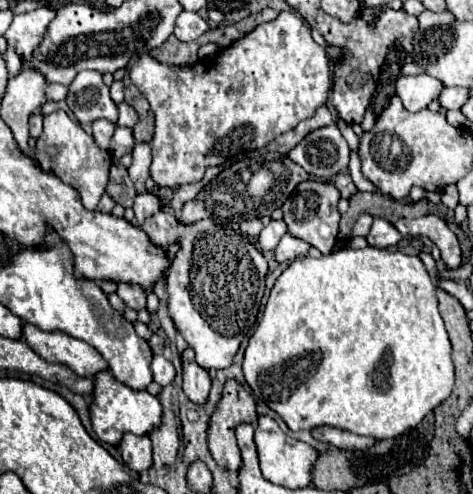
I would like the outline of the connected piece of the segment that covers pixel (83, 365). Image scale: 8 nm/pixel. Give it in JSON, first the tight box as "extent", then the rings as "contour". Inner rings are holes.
{"extent":[22,324,106,376],"contour":[[[34,324],[22,326],[22,336],[28,346],[40,354],[46,362],[66,364],[80,376],[94,376],[100,370],[106,370],[106,360],[90,344],[68,336],[66,332],[46,332]]]}

